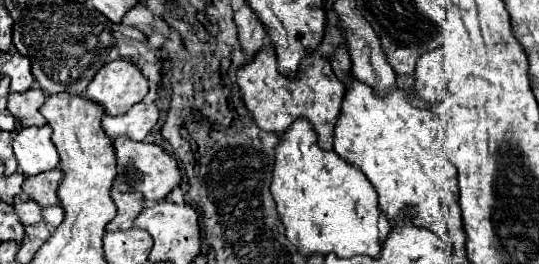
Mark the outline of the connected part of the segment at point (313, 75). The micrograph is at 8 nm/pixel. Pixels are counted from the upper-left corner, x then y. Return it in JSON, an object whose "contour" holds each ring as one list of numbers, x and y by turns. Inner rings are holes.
{"contour":[[263,48,249,64,239,68,237,84,241,88,241,98,247,110,261,130,285,134,297,118,305,118,317,132,321,150,333,150,333,130,341,112,345,86,333,74,329,60,315,52,311,58,303,60,297,78,285,78,277,72,277,56,273,48]]}

